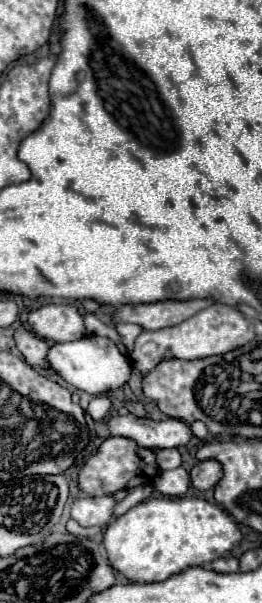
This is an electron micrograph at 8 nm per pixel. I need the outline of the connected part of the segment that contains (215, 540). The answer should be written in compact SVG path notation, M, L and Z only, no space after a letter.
M149 498L115 518L103 534L109 564L137 584L161 582L189 566L227 556L239 540L239 526L219 506L203 498Z

